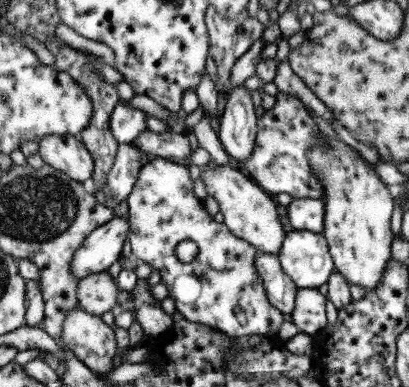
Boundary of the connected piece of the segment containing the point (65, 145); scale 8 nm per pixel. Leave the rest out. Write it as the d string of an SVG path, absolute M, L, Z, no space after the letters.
M48 134L36 143L41 160L71 180L82 183L92 176L93 159L77 136Z

